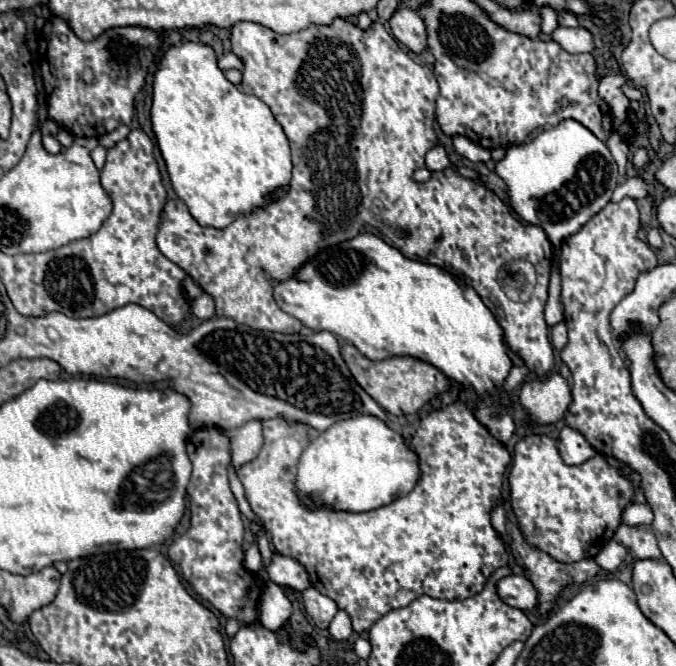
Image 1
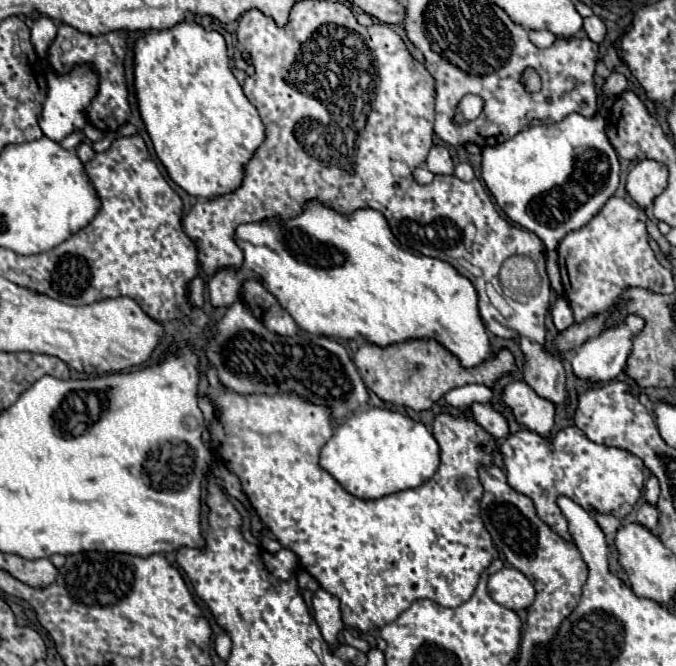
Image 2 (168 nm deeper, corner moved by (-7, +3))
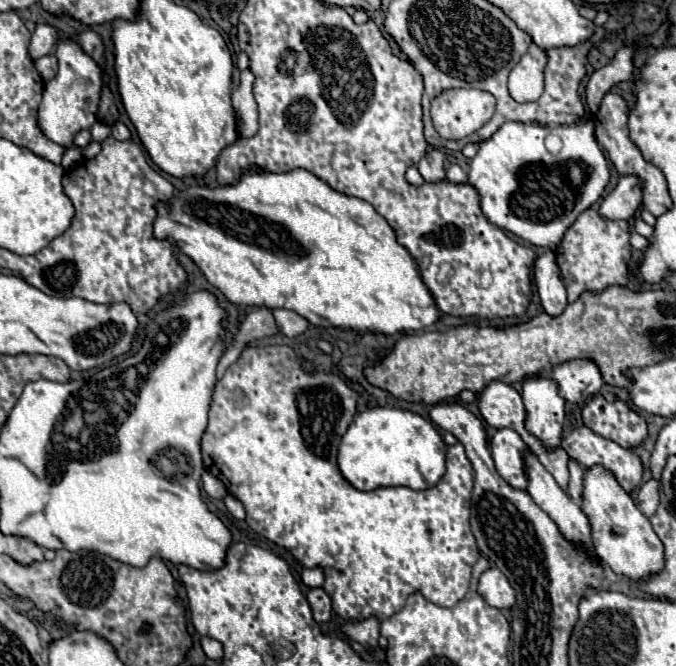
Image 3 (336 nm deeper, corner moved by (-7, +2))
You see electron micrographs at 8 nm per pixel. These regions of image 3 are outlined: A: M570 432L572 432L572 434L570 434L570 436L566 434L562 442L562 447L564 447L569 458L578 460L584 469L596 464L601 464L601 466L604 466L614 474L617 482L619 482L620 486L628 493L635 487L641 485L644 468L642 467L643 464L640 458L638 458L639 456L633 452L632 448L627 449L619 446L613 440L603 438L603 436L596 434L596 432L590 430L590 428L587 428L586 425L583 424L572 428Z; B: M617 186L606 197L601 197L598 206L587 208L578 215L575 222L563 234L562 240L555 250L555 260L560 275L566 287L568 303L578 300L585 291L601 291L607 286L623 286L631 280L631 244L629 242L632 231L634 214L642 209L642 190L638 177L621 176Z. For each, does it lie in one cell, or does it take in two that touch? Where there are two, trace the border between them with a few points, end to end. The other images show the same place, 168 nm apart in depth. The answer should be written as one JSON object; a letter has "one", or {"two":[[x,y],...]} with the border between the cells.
{"A":"one","B":{"two":[[597,206],[598,214],[605,219],[626,219],[630,222]]}}

